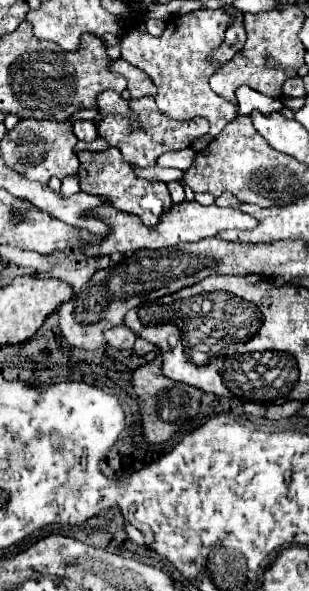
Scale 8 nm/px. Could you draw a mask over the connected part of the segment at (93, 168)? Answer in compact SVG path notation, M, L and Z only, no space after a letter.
M108 148L104 152L80 152L78 158L80 158L78 176L80 176L82 192L108 198L114 208L140 216L142 222L148 226L154 226L160 220L160 216L170 212L172 198L168 196L166 184L156 182L156 180L138 178L134 168L120 156L120 150Z

